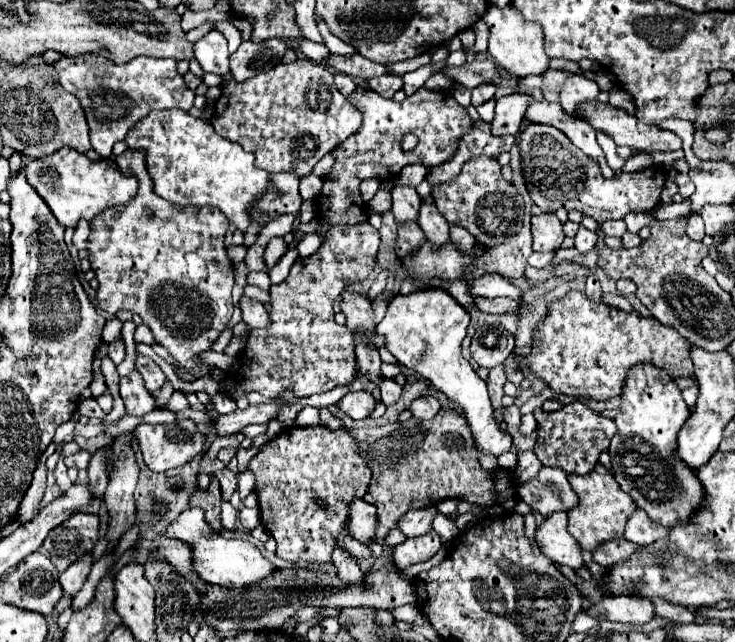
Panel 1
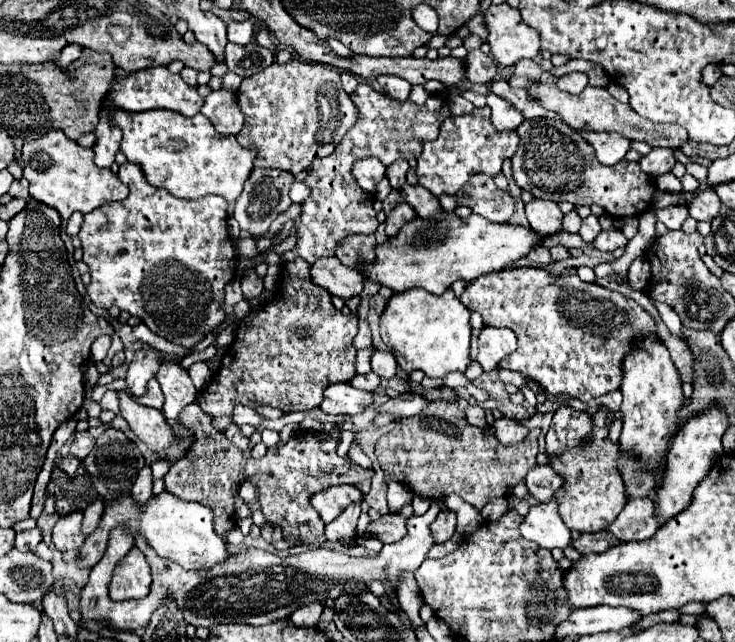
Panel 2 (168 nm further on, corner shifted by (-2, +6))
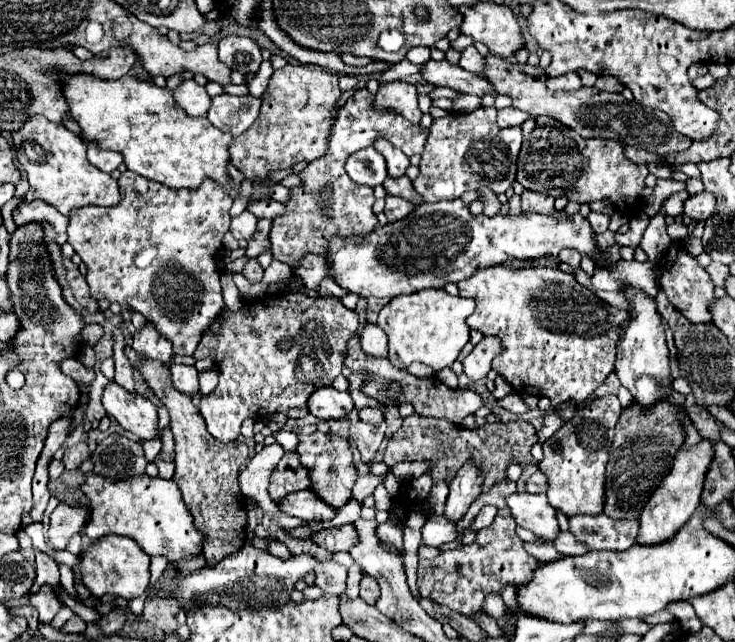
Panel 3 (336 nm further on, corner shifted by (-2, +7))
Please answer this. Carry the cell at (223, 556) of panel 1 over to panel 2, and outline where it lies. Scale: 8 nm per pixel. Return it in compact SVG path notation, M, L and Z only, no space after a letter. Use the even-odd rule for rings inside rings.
M164 490L160 496L152 496L144 506L136 506L132 496L122 496L116 502L106 504L100 516L98 528L86 538L84 546L80 548L80 554L82 554L80 568L94 566L104 556L108 546L108 534L116 526L126 526L126 532L134 538L142 534L148 540L148 546L158 556L172 560L186 570L210 568L230 556L226 550L226 542L218 538L218 534L212 528L212 512L198 502L180 500L174 494Z

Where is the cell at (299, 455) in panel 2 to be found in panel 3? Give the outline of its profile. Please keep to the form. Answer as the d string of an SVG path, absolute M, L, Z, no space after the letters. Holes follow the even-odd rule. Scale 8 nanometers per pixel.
M296 451L284 453L276 469L272 471L268 493L272 501L282 501L286 493L296 493L300 489L310 489L310 469L300 465Z

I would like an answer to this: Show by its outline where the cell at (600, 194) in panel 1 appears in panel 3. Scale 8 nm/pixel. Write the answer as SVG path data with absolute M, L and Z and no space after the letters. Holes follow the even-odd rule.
M530 117L522 123L522 149L518 157L516 181L530 189L552 197L568 197L568 201L590 203L608 199L616 211L634 215L642 205L646 165L636 165L622 153L622 143L606 139L584 139L574 129L554 121L552 117Z

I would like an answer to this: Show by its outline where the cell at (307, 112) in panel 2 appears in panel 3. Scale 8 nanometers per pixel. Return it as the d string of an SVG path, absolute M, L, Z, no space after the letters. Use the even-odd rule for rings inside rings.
M286 65L282 69L276 69L270 77L270 83L262 95L262 109L258 121L242 133L242 137L236 137L230 147L230 157L232 163L238 171L242 171L246 177L264 177L270 171L276 169L290 169L300 161L314 161L322 155L326 155L328 149L328 139L332 133L334 117L332 109L336 107L342 91L338 87L338 75L318 69L318 67L308 67L308 65Z

